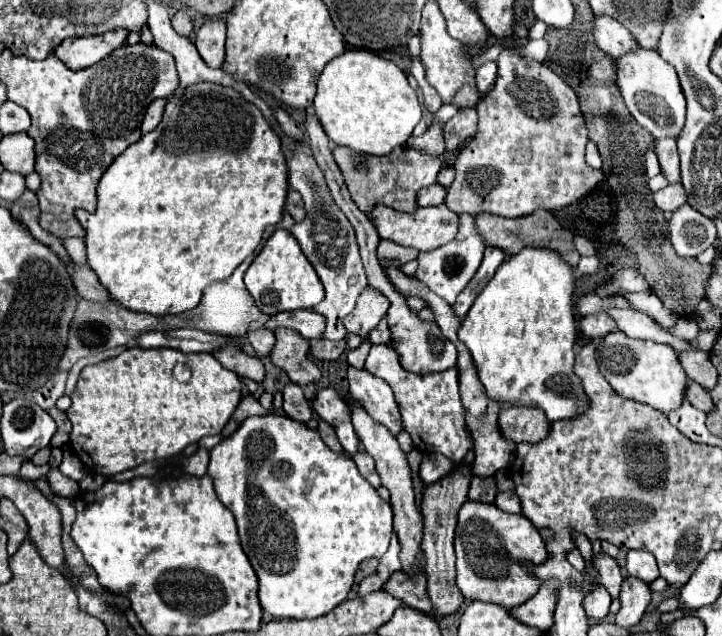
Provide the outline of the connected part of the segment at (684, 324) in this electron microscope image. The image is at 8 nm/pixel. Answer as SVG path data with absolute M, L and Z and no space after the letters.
M679 318L671 328L665 328L665 326L659 324L659 322L655 322L655 324L657 324L661 330L669 332L671 336L681 338L681 340L687 340L687 342L693 342L693 340L697 338L697 334L699 334L697 322L695 322L695 320L689 320L689 318Z

